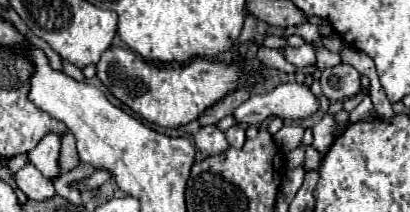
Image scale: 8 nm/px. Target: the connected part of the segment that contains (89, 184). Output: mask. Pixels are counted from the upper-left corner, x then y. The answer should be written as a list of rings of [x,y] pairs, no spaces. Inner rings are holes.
[[[98,168],[90,178],[86,178],[86,180],[80,180],[80,182],[76,182],[76,184],[72,184],[72,188],[76,188],[76,190],[88,190],[88,188],[98,188],[98,186],[102,186],[106,180],[110,180],[112,178],[112,174],[108,172],[108,170],[102,170],[102,168]]]

